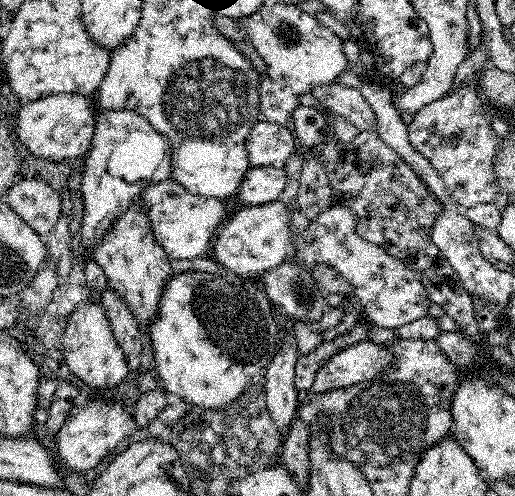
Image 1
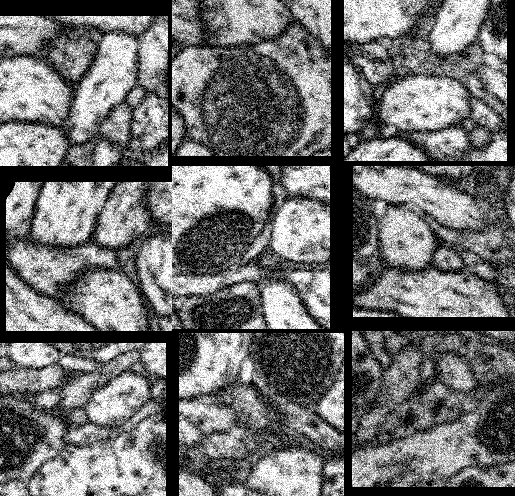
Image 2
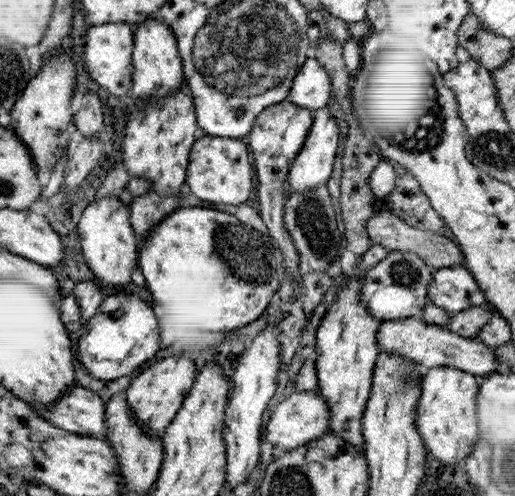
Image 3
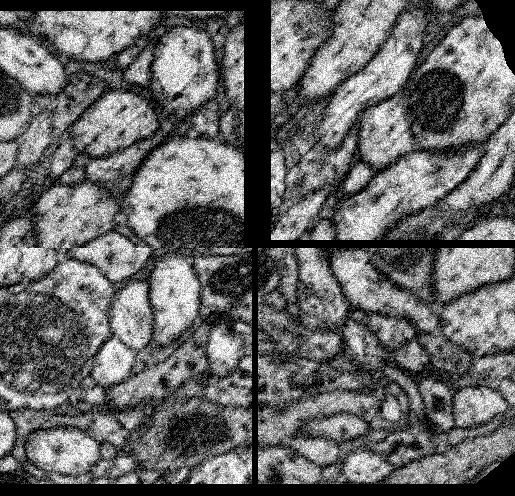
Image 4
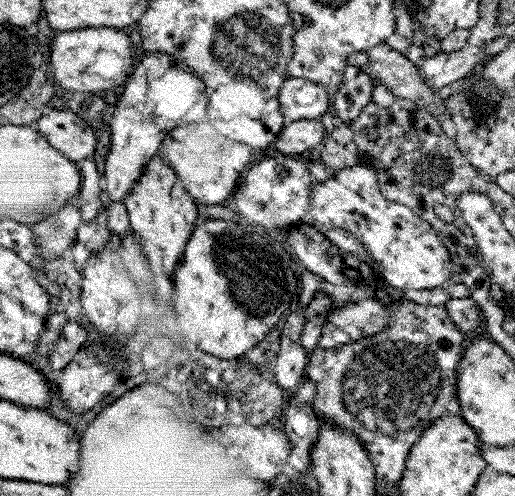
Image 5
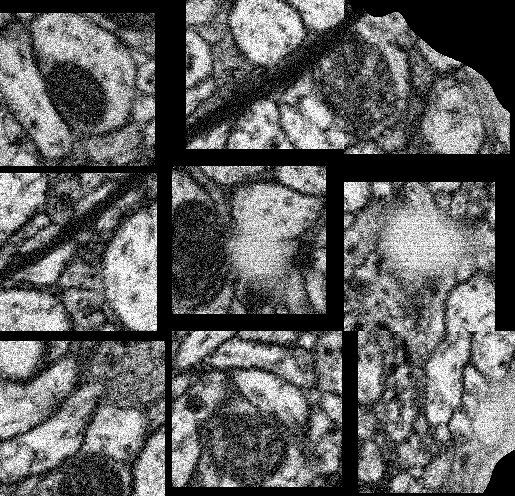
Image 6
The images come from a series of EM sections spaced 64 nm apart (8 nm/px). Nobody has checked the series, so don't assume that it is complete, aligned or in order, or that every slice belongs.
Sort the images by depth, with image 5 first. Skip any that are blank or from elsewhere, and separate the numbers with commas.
5, 1, 6, 4, 2, 3

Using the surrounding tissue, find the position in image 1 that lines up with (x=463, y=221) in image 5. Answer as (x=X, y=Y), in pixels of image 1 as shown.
(x=439, y=252)

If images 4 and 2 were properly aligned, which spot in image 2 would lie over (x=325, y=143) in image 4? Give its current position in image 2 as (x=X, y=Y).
(x=457, y=212)

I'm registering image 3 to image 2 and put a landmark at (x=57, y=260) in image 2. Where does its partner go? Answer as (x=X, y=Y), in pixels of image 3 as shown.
(x=121, y=463)

